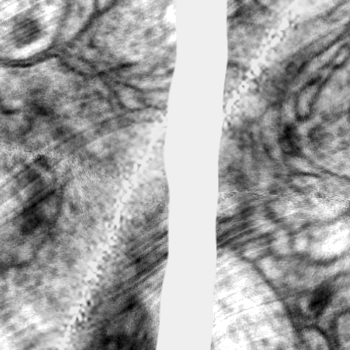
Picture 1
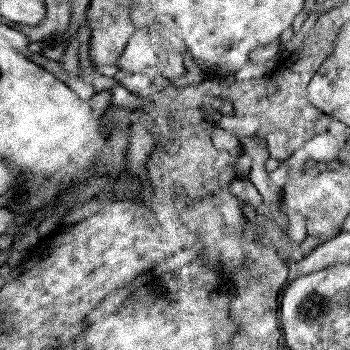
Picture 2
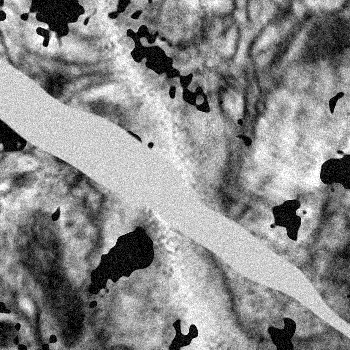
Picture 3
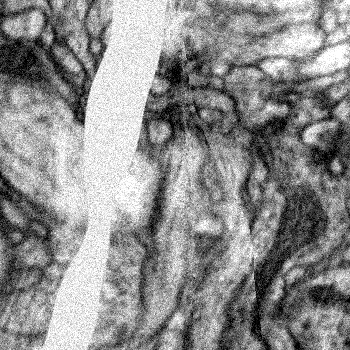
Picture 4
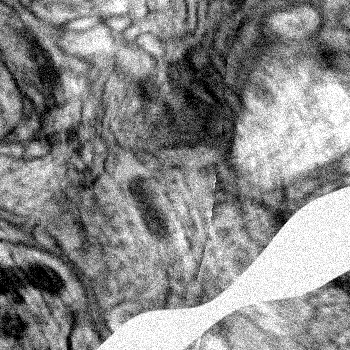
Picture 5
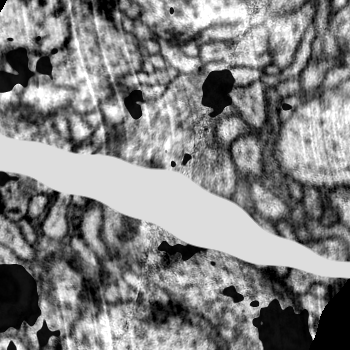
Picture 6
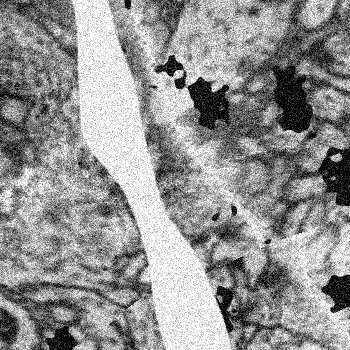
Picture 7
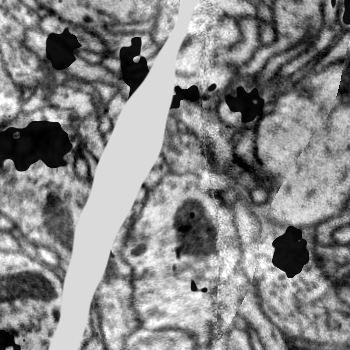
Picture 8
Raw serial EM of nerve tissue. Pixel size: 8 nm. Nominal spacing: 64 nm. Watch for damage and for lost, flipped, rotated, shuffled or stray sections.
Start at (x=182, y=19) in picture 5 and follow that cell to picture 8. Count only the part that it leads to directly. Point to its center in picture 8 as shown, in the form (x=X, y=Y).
(x=227, y=31)

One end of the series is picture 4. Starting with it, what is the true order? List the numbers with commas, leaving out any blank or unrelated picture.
4, 3, 8, 5, 7, 1, 2, 6

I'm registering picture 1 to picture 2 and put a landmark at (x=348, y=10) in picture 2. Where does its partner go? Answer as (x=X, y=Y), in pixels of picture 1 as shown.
(x=347, y=4)

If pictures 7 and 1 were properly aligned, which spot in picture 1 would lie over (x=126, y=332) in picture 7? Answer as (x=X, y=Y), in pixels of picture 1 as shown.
(x=97, y=19)

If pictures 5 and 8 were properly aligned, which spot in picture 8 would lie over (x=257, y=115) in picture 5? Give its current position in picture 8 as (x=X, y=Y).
(x=288, y=108)

